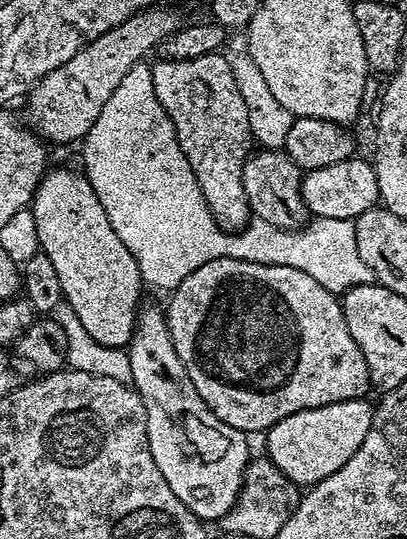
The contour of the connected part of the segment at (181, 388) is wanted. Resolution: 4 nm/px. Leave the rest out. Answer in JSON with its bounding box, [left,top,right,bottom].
[127,306,251,521]

